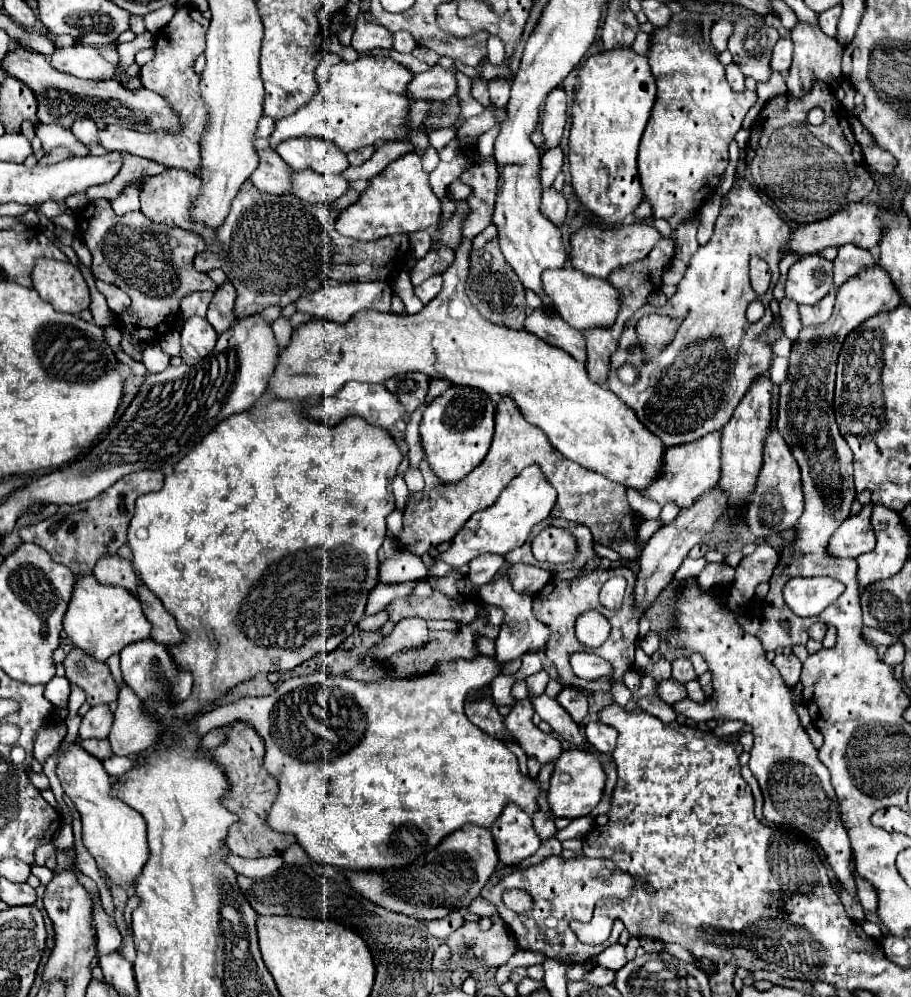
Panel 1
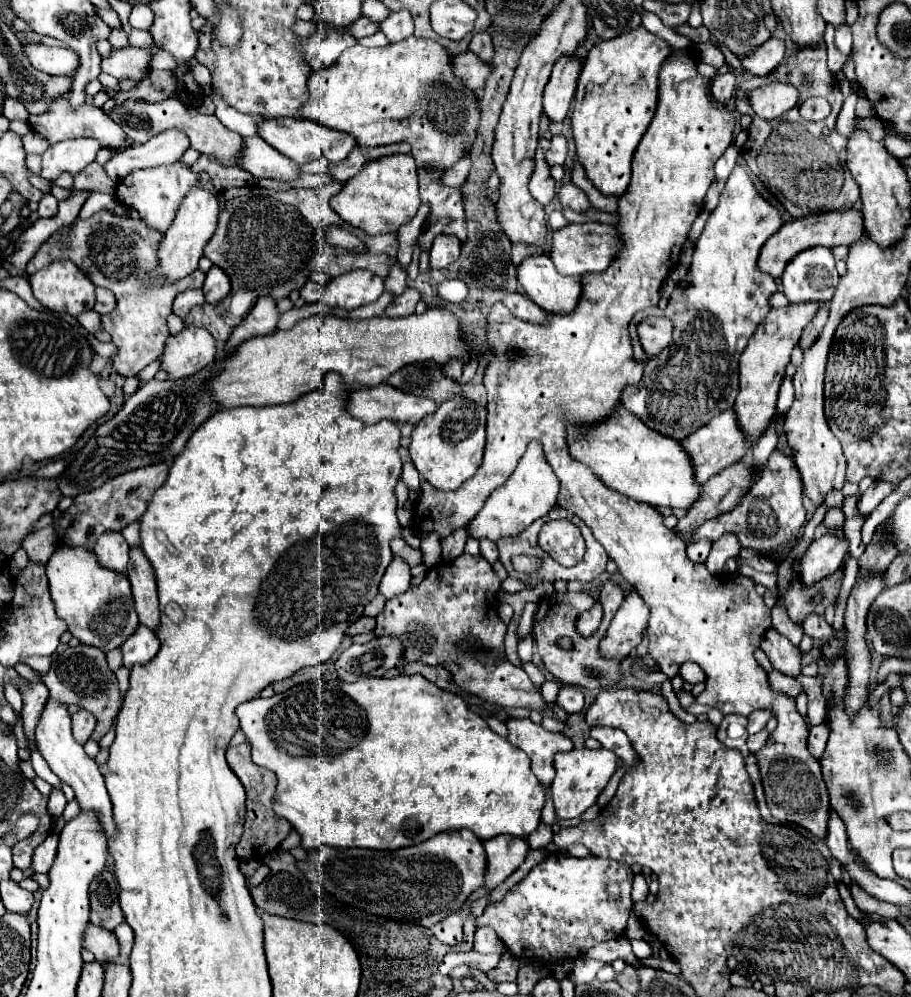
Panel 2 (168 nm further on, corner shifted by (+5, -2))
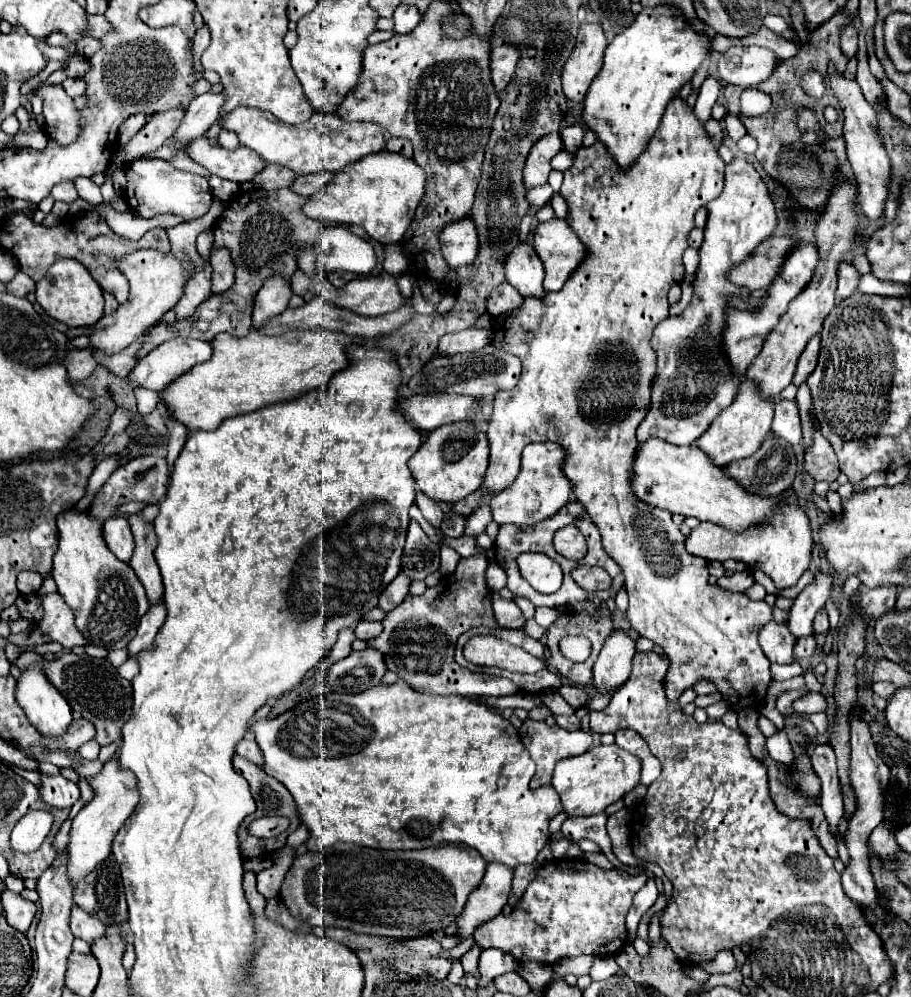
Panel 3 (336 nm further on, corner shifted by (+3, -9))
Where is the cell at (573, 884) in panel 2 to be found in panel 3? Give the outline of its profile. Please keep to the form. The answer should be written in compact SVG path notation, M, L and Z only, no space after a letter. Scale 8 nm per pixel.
M555 860L543 864L537 872L537 878L527 886L517 908L509 914L507 920L491 920L475 930L475 942L481 948L501 948L515 956L519 962L541 962L555 964L561 958L569 956L609 956L623 948L627 940L625 916L633 904L633 896L647 882L645 874L629 874L625 870L605 870L585 860Z

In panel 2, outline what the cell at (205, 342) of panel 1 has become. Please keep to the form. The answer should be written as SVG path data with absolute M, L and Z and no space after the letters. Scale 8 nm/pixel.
M185 327L177 335L169 335L165 349L159 355L161 369L169 373L169 379L191 377L213 363L217 357L215 339L199 327Z

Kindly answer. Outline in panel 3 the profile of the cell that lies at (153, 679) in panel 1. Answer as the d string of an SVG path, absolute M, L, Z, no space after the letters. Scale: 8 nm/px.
M157 604L155 608L147 610L147 614L143 616L143 620L141 620L141 624L137 628L137 636L127 646L129 658L137 658L143 650L155 648L155 636L159 632L163 620L165 620L165 608L163 608L163 604Z

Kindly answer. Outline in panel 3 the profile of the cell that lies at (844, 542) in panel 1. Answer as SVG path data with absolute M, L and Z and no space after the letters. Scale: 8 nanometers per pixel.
M817 570L813 574L811 584L807 584L799 596L793 600L791 612L789 612L789 630L793 636L811 636L813 628L811 622L815 614L825 606L825 602L831 598L833 590L833 574L825 570Z

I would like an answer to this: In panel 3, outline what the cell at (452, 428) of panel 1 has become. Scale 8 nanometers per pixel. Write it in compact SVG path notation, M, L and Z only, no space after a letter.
M455 422L445 424L427 432L421 448L411 456L409 468L415 478L417 490L427 494L437 502L459 502L461 498L473 494L485 476L489 466L489 442L483 432L477 430L473 422Z

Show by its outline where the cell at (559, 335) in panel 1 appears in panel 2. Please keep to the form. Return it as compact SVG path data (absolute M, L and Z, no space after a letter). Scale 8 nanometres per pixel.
M515 291L515 293L505 293L503 295L503 305L507 309L511 309L511 313L523 321L529 321L529 323L545 323L549 321L547 313L533 301L529 301L523 293Z

